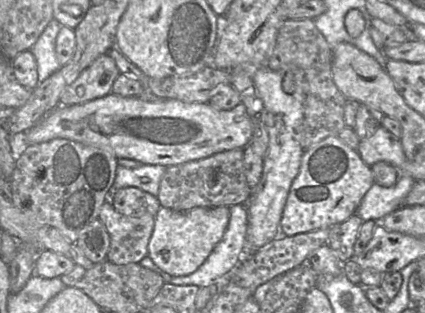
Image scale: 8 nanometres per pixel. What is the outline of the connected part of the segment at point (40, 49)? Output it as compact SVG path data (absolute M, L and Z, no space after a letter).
M52 20L31 47L37 63L38 82L42 82L61 68L56 56L56 38L63 26Z

